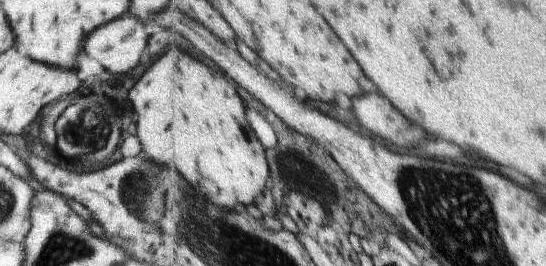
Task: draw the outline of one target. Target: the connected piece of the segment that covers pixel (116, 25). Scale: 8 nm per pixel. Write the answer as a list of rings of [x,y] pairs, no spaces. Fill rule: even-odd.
[[[118,16],[86,36],[82,50],[110,72],[130,70],[145,47],[148,34],[132,16]]]

